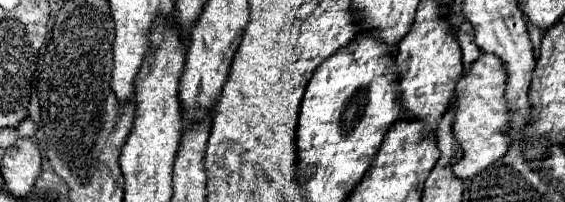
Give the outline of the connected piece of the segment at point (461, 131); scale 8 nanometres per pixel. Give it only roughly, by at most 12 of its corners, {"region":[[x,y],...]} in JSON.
{"region":[[481,54],[455,88],[453,166],[473,180],[509,150],[505,66]]}

